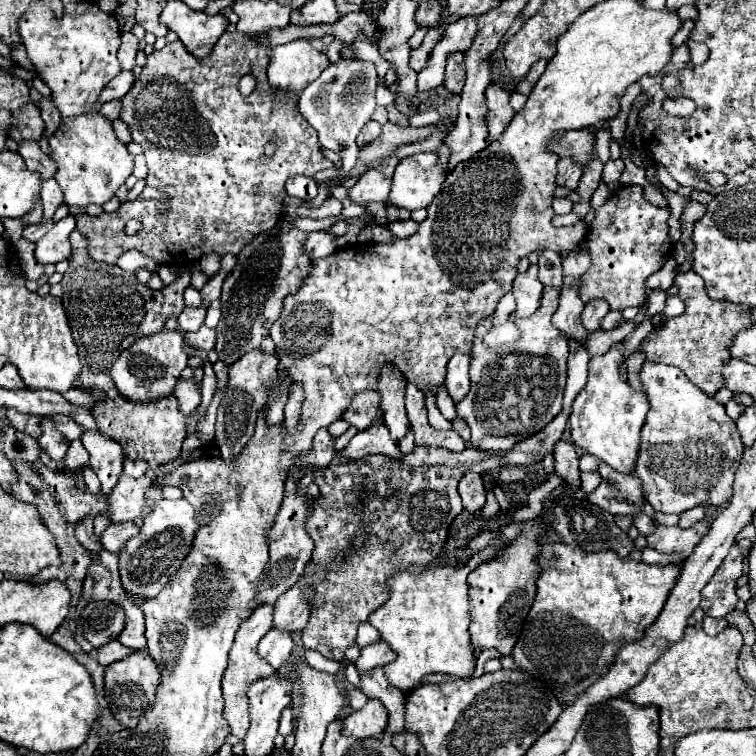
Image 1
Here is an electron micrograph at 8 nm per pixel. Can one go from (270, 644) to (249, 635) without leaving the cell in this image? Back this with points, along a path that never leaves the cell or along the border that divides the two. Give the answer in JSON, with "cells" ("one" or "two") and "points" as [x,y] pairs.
{"cells":"two","points":[[273,627],[260,640],[257,653],[275,671]]}

